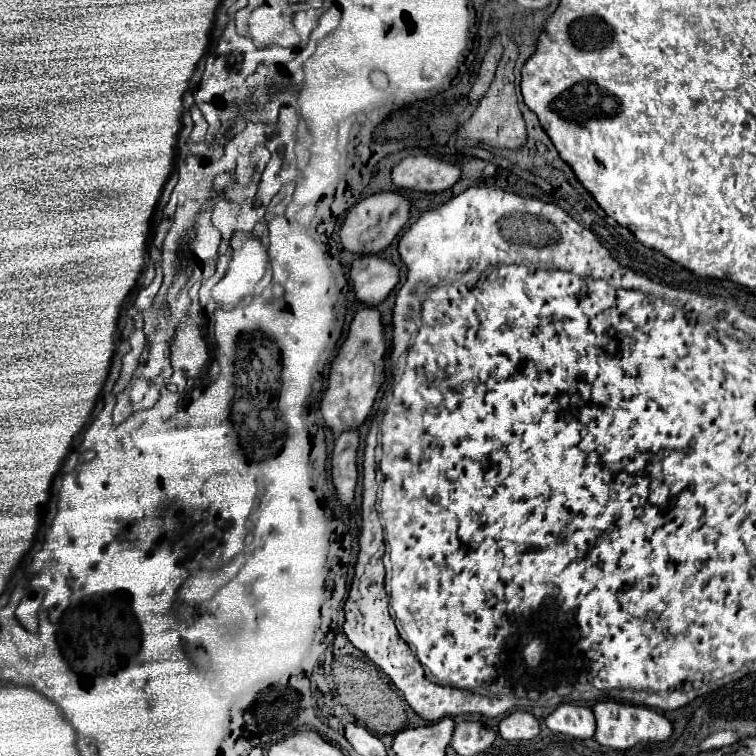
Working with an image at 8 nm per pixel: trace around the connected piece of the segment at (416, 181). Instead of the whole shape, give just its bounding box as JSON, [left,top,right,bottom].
[391,155,459,193]

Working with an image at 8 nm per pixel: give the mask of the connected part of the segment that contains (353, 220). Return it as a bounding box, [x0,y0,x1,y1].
[341,193,409,255]

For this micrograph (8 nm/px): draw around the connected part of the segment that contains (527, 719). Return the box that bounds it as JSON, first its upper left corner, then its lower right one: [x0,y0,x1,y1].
[499,711,539,741]

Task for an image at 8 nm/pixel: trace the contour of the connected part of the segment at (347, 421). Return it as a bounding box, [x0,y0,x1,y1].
[319,307,385,435]

